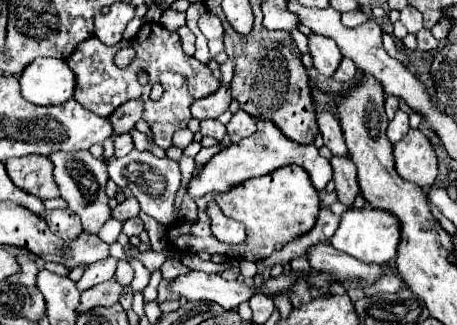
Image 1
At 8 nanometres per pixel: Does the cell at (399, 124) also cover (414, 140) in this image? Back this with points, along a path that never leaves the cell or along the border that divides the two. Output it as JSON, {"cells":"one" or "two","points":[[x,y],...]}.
{"cells":"two","points":[[393,145],[397,144],[400,140],[402,140],[402,138],[404,138],[404,136],[406,136],[406,134],[411,130]]}

